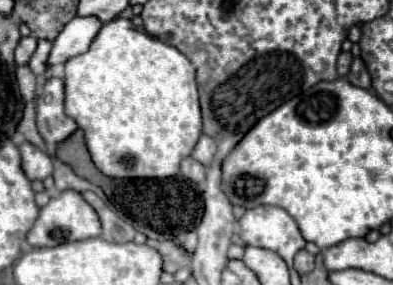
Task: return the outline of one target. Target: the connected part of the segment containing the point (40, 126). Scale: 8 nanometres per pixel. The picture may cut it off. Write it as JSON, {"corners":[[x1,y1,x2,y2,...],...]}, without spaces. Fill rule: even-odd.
{"corners":[[59,78,47,80,43,92,37,96,37,130,51,146,65,142,77,130,75,120,63,112,63,100,63,80]]}

